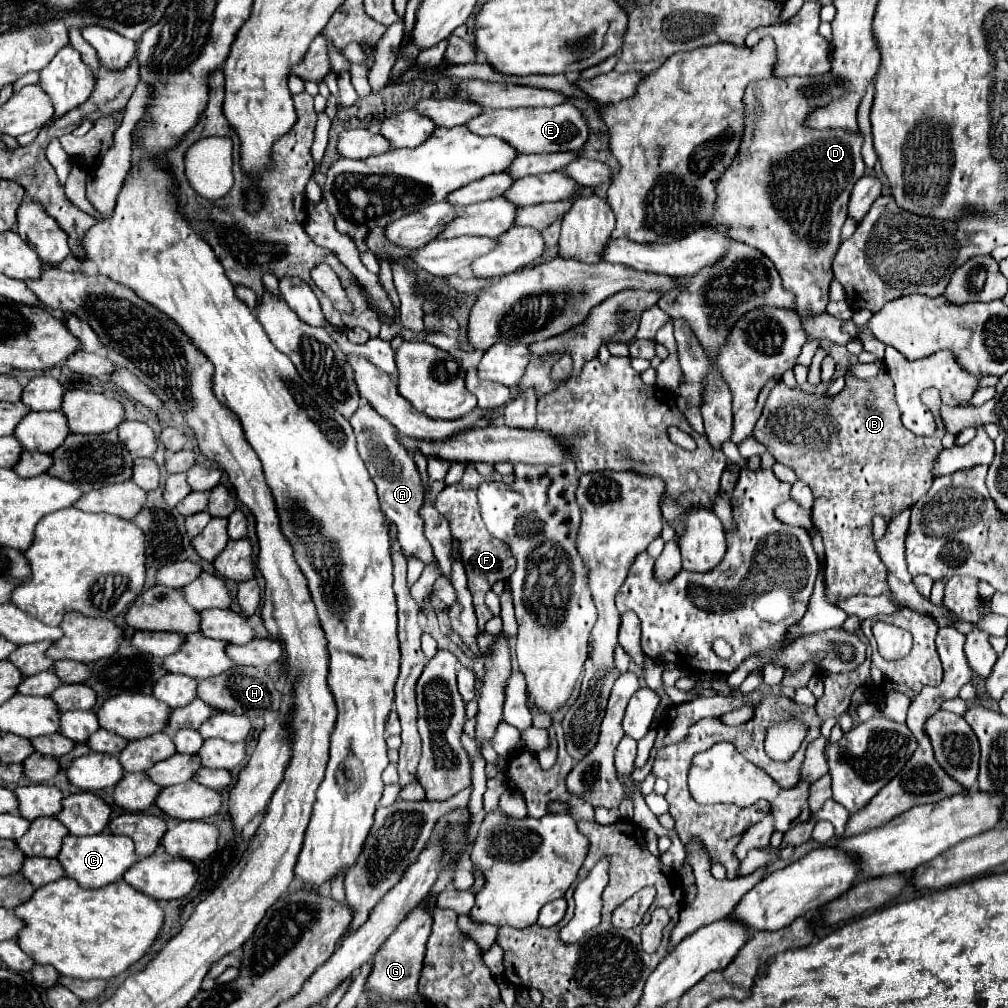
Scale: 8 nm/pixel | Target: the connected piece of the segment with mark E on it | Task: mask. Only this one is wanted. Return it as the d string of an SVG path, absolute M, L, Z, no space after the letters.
M559 104L551 108L513 108L513 110L487 108L481 116L469 120L467 128L479 136L499 136L501 140L517 148L519 154L581 150L589 138L587 120L583 112L573 104Z

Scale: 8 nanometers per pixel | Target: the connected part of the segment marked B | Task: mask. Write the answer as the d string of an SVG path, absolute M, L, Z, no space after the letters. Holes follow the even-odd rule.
M879 372L875 378L869 380L859 380L857 376L847 374L845 388L833 398L809 394L797 388L791 390L783 382L777 382L773 392L769 392L763 414L753 430L753 436L767 446L775 460L793 468L815 496L811 512L813 524L821 532L825 544L825 594L831 602L851 594L889 596L889 586L885 582L885 564L881 564L871 536L873 516L881 514L889 520L897 512L901 512L901 508L911 508L921 496L925 496L935 478L931 470L943 450L941 440L947 434L947 428L939 414L939 406L933 408L937 432L933 434L933 438L923 438L903 426L893 396L893 382L887 372ZM811 438L829 440L813 448Z

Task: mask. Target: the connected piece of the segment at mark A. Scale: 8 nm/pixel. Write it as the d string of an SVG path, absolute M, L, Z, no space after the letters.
M369 404L359 406L359 410L351 418L351 426L357 436L357 450L361 454L361 460L365 462L373 482L377 484L381 510L385 512L387 520L391 524L395 524L395 538L397 538L397 544L399 544L403 556L419 558L425 564L437 562L433 556L431 544L427 542L427 538L423 534L425 524L419 514L419 510L423 506L423 480L421 480L421 474L419 474L413 458L409 456L409 452L405 452L405 448L401 448L401 444L397 444L397 436L399 436L397 428L393 428L393 424L389 424L381 414L373 412L373 408L369 408Z

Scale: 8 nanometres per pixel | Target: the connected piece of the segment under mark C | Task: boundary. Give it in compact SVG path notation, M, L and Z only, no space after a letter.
M95 834L87 838L79 836L65 836L63 848L57 854L59 864L63 864L65 876L75 880L83 888L101 888L105 884L111 884L119 880L125 870L137 862L133 840L127 836L113 836L113 834Z

